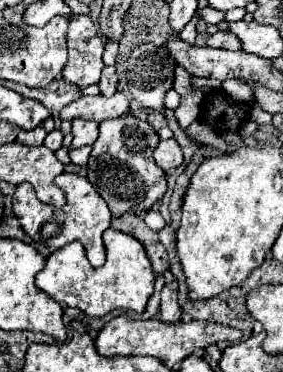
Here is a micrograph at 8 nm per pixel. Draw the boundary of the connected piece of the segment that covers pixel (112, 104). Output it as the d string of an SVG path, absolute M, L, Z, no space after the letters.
M115 93L113 97L103 97L103 95L95 95L95 97L79 97L77 101L69 103L67 107L63 107L61 111L61 119L73 121L81 115L91 115L91 117L81 117L81 119L93 119L97 123L105 121L105 119L117 119L123 117L131 111L129 99L123 93Z

